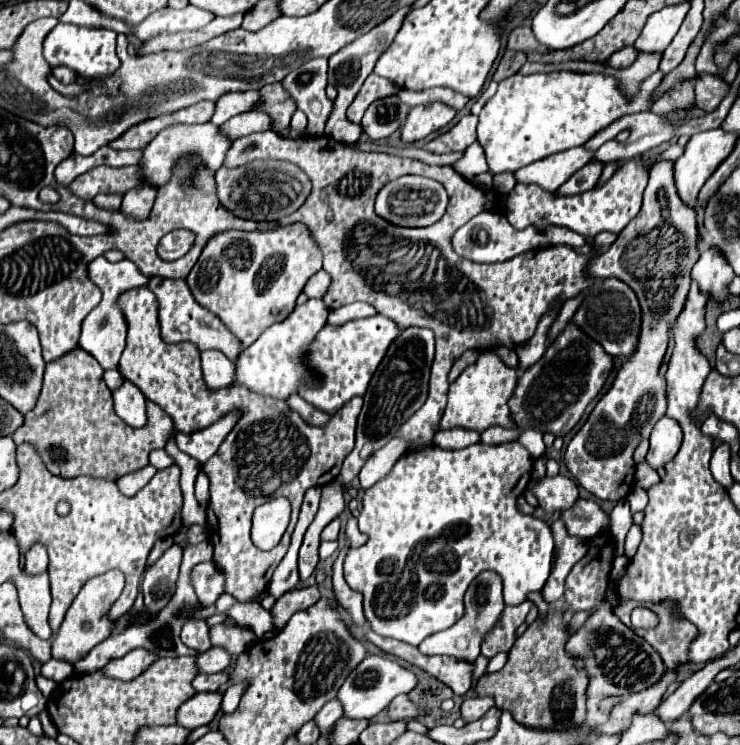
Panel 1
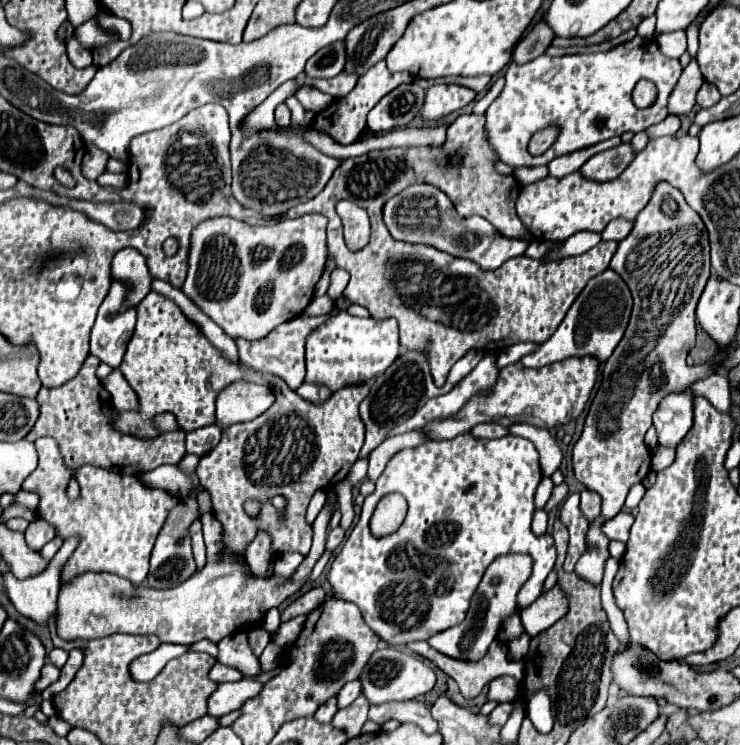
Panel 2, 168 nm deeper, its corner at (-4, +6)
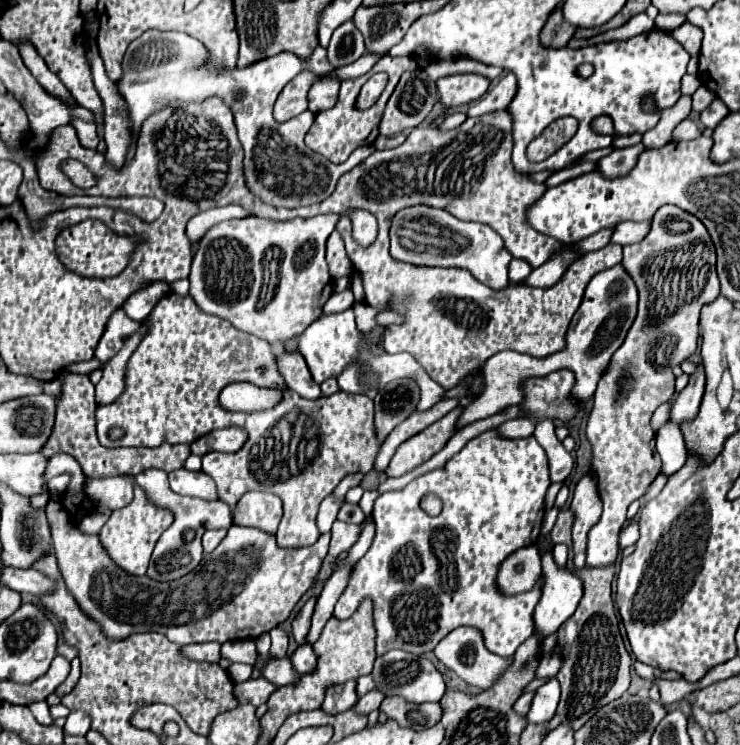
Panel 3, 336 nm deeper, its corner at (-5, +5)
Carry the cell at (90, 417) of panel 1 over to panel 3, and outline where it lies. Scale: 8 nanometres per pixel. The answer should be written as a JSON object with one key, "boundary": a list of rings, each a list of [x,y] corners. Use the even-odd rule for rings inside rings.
{"boundary":[[[62,372],[58,380],[60,380],[60,396],[56,400],[56,422],[54,422],[50,438],[40,450],[46,458],[52,452],[66,452],[74,456],[80,462],[82,470],[92,478],[140,474],[142,470],[148,470],[148,468],[160,468],[164,472],[170,472],[184,466],[186,458],[190,456],[188,444],[162,444],[158,448],[106,448],[102,446],[96,436],[96,420],[94,420],[94,412],[98,404],[94,400],[94,384],[90,382],[88,374]]]}

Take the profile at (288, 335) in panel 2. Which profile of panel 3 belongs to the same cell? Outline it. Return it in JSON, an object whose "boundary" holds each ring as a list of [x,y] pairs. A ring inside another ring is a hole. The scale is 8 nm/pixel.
{"boundary":[[[282,348],[282,352],[276,354],[276,364],[290,390],[294,390],[296,394],[308,400],[320,398],[320,386],[312,380],[310,370],[300,352],[294,352],[294,350],[290,352]]]}

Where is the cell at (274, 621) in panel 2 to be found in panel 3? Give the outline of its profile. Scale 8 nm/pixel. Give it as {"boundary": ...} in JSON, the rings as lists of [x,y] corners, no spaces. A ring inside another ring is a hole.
{"boundary":[[[272,628],[270,630],[270,638],[272,638],[272,646],[270,646],[270,656],[274,658],[284,658],[286,650],[288,650],[288,636],[282,628]]]}

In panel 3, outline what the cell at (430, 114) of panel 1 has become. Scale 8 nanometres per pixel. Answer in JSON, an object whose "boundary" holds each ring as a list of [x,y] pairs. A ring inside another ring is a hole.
{"boundary":[[[458,74],[458,76],[440,78],[436,86],[444,108],[456,108],[478,100],[488,90],[490,82],[476,74]]]}

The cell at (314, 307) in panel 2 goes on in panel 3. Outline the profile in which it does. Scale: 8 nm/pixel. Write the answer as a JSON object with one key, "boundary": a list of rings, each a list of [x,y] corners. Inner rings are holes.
{"boundary":[[[344,290],[344,292],[332,294],[332,296],[328,298],[328,302],[324,304],[322,314],[336,314],[336,312],[344,312],[344,310],[348,310],[352,304],[354,304],[352,290]]]}

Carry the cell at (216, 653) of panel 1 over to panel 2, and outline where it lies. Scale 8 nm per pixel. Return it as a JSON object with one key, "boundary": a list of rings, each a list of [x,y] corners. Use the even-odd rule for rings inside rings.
{"boundary":[[[243,631],[235,633],[235,635],[229,635],[223,641],[219,641],[217,661],[239,669],[245,677],[261,675],[259,657],[251,651],[251,647],[247,643],[247,633],[243,633]]]}

